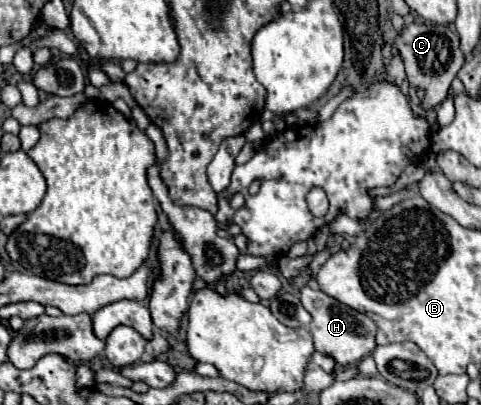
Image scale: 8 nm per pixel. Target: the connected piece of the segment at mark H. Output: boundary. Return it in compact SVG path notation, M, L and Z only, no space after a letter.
M311 286L301 288L301 304L313 316L311 324L309 324L309 332L313 336L315 348L319 352L331 356L339 366L357 364L357 362L361 362L361 358L365 358L367 354L371 354L375 350L377 326L367 314L361 314L361 312L341 304L339 300L327 296L325 292L313 290Z

